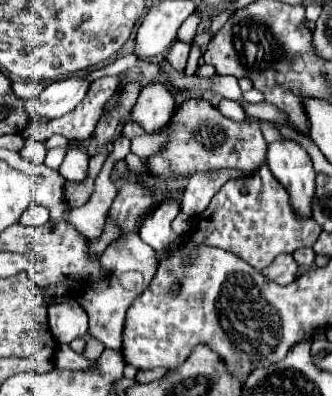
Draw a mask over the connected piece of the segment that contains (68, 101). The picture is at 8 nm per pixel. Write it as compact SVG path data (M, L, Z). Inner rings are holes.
M70 76L64 80L58 80L42 90L42 94L34 100L26 102L26 110L32 120L56 120L64 114L72 112L78 102L86 96L88 82L82 76Z

